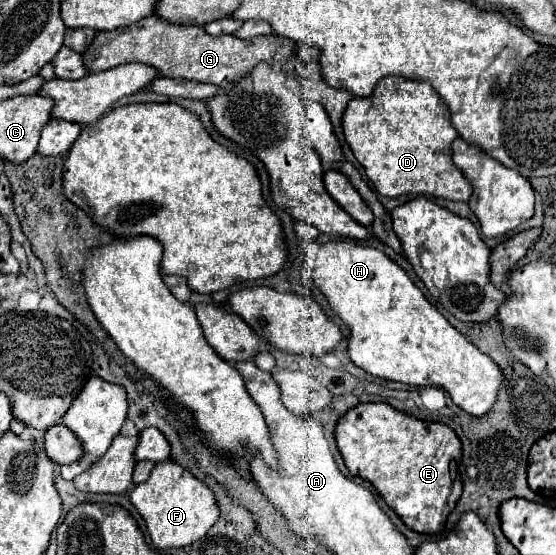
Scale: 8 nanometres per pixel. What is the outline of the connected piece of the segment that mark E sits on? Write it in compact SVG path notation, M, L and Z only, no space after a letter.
M385 402L377 404L359 404L351 408L337 424L337 446L345 460L345 466L351 474L361 476L363 480L371 482L379 496L387 502L389 508L397 512L397 516L415 532L437 534L445 528L449 514L455 510L463 484L459 478L451 478L449 464L455 458L461 458L461 442L457 434L441 422L423 422L413 416L407 416Z

